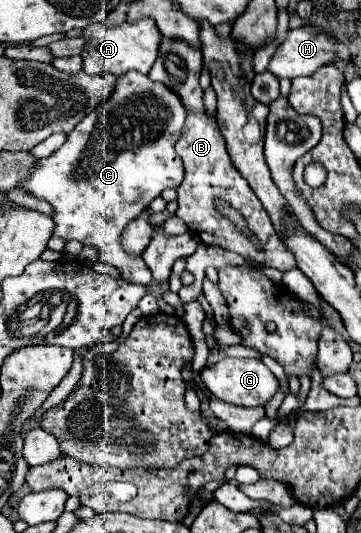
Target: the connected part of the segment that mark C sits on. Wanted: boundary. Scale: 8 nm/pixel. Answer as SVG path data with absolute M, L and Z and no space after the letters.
M131 70L117 78L111 96L75 126L75 130L67 136L67 142L57 152L39 160L37 170L23 184L23 190L37 198L45 198L53 206L53 236L77 240L83 246L95 246L101 260L117 268L123 280L149 286L153 282L149 268L143 264L143 258L123 250L121 234L125 226L139 218L141 212L149 208L151 200L155 200L165 188L177 188L181 184L185 170L179 154L175 152L175 142L183 132L185 118L187 110L175 92L171 92L165 84L151 82L145 74Z

